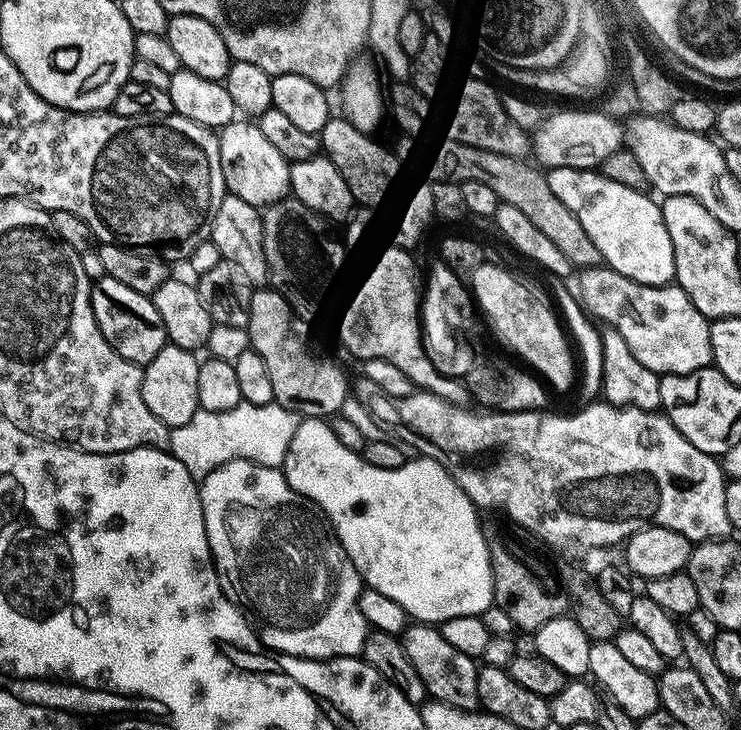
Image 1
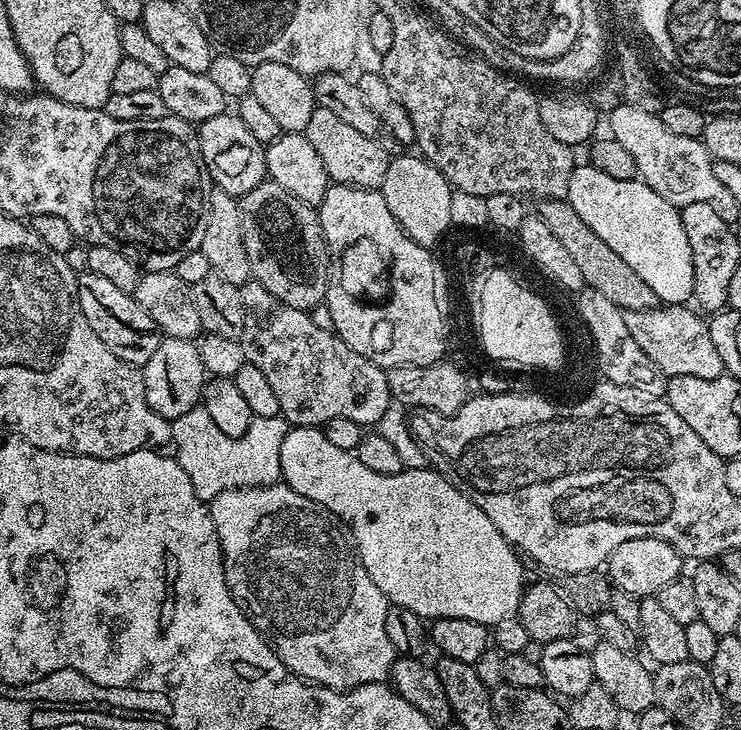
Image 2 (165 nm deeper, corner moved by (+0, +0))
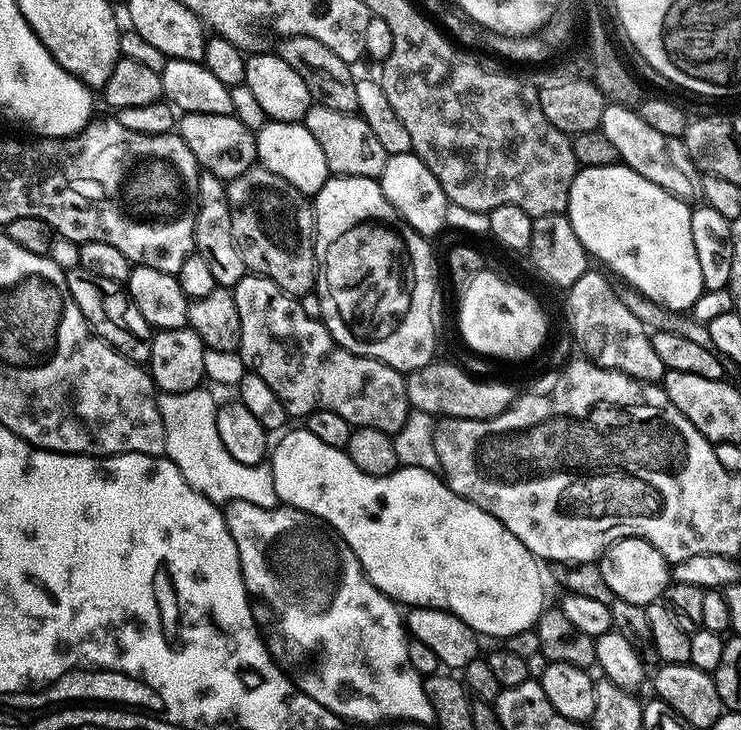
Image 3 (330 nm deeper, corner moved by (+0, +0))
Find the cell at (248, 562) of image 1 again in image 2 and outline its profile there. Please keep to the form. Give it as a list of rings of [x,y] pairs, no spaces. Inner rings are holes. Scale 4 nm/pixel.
[[[277,482],[246,488],[227,488],[224,492],[212,497],[210,511],[216,533],[220,539],[220,549],[224,552],[224,577],[228,583],[228,589],[232,591],[232,597],[250,617],[256,631],[271,644],[273,652],[284,661],[284,665],[291,672],[295,672],[305,681],[337,690],[347,690],[365,682],[384,682],[389,679],[392,665],[398,659],[396,647],[392,644],[390,634],[386,630],[390,601],[382,594],[382,590],[378,590],[376,583],[367,574],[361,574],[358,571],[358,560],[354,555],[353,545],[346,532],[346,537],[344,537],[343,530],[339,528],[341,525],[338,523],[337,517],[332,515],[329,508],[298,494],[298,490],[294,490],[288,484]]]

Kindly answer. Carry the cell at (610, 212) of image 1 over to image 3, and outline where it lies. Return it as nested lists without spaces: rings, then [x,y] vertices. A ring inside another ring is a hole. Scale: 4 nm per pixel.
[[[621,162],[607,164],[606,166],[594,166],[593,168],[581,167],[572,180],[566,209],[570,226],[574,230],[576,237],[582,242],[584,251],[588,253],[589,257],[596,259],[597,256],[610,271],[617,272],[617,274],[625,280],[623,283],[627,285],[627,287],[635,288],[636,291],[639,292],[641,296],[645,296],[647,300],[652,300],[655,304],[661,304],[663,308],[668,308],[672,312],[679,313],[691,309],[698,297],[703,296],[706,291],[704,283],[702,282],[702,270],[698,267],[698,256],[694,254],[694,237],[690,235],[691,213],[692,208],[687,199],[680,199],[674,193],[667,192],[662,186],[647,181],[642,175],[636,173]]]

